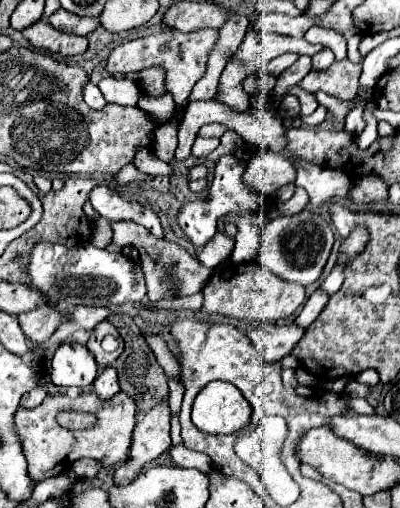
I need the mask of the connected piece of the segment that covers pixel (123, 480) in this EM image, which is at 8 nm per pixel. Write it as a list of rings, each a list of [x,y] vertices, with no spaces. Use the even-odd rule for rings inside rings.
[[[168,399],[158,401],[134,429],[134,441],[130,461],[120,465],[114,473],[116,485],[130,485],[140,469],[156,459],[160,453],[170,449],[170,403]]]

